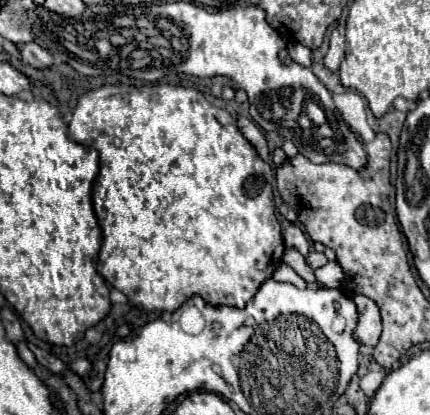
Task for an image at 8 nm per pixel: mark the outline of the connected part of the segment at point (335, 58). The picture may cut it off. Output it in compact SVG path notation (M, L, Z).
M332 30L332 34L330 34L330 48L328 48L326 56L324 56L324 66L328 70L332 70L332 72L338 72L338 66L340 66L344 54L346 54L344 38L338 34L338 30Z

